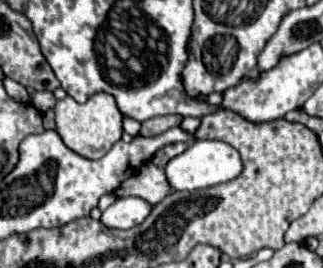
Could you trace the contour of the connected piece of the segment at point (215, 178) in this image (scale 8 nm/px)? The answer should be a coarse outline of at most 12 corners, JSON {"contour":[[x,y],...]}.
{"contour":[[196,141],[164,171],[174,191],[236,179],[242,157],[224,141]]}

